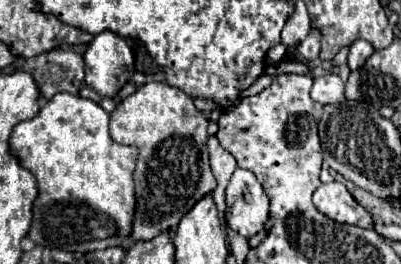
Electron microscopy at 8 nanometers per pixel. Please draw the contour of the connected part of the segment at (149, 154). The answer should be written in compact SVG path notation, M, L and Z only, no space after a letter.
M163 82L143 84L135 94L127 96L111 112L111 138L119 144L133 144L139 148L139 160L135 168L135 216L131 238L133 240L153 240L165 230L175 230L179 220L193 208L201 196L215 190L215 176L209 168L209 154L205 148L207 142L207 118L195 108L193 100L175 86Z

